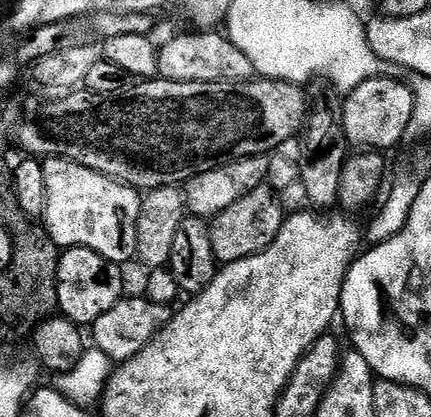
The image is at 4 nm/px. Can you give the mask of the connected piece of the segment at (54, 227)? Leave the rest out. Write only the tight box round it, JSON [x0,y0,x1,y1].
[42,157,144,264]

